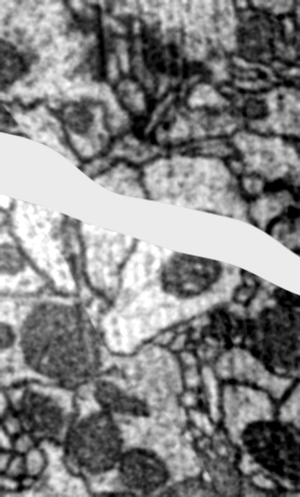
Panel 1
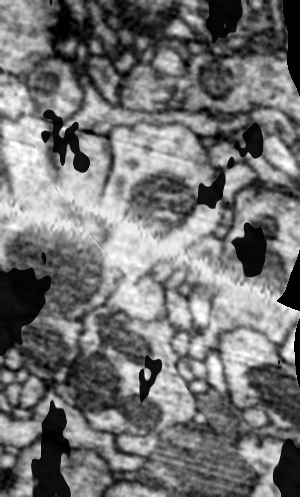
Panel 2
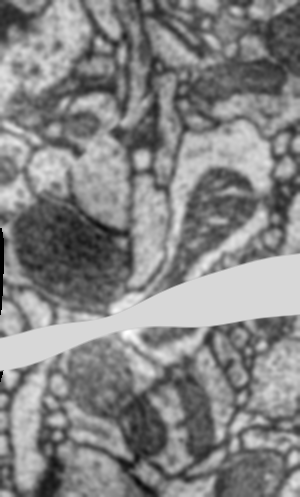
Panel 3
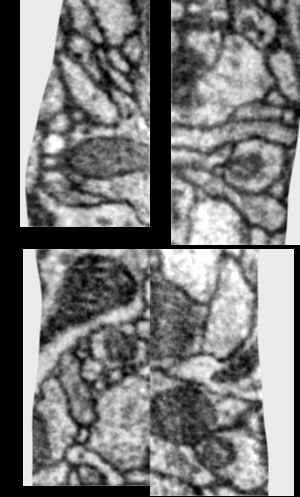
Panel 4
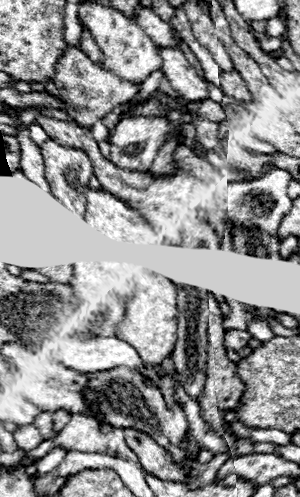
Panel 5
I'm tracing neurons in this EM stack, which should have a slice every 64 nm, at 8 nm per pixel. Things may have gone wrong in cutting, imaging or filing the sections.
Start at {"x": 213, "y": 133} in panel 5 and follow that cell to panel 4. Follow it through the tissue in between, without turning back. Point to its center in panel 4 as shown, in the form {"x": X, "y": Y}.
{"x": 55, "y": 143}

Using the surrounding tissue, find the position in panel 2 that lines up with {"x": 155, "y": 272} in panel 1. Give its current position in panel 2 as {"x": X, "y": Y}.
{"x": 133, "y": 199}

